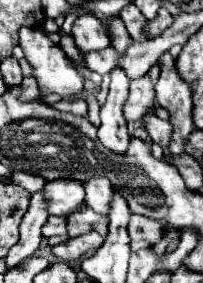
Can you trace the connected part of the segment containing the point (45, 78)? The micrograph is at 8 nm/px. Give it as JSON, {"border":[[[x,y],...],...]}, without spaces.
{"border":[[[23,26],[19,30],[19,46],[25,58],[35,68],[35,80],[39,82],[41,94],[59,94],[61,98],[73,98],[83,92],[83,78],[67,62],[65,52],[39,28],[31,30]]]}

